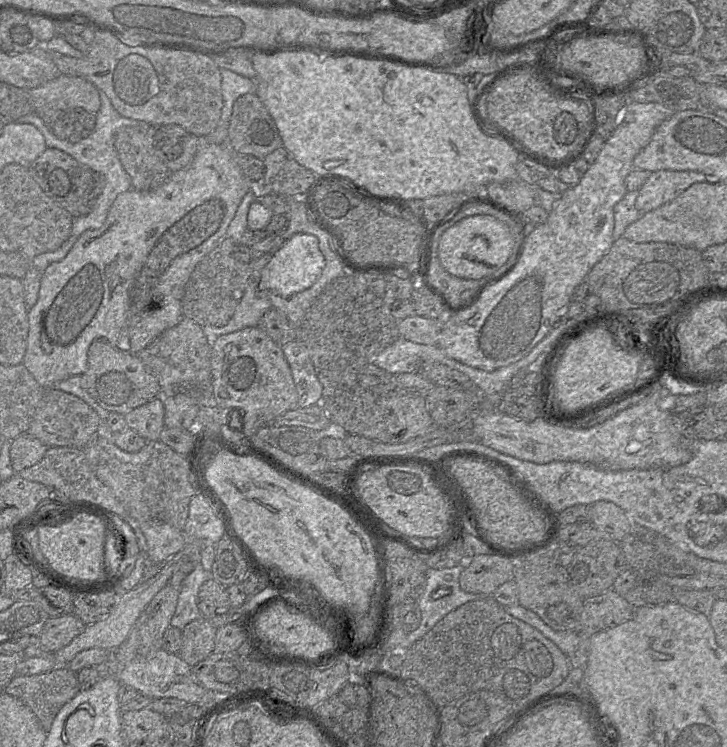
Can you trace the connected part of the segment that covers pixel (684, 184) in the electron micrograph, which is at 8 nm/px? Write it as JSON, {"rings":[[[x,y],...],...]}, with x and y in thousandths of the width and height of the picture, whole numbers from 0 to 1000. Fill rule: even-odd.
{"rings":[[[906,228],[897,230],[879,254],[876,281],[889,285],[924,269],[970,236],[957,229]]]}

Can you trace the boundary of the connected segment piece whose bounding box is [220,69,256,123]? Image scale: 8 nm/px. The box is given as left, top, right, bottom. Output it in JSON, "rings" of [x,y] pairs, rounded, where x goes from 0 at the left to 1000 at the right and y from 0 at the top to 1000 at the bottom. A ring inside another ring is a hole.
{"rings":[[[304,92],[303,98],[305,102],[304,120],[307,130],[303,162],[314,165],[322,137],[338,124],[352,124],[352,108],[314,92]]]}

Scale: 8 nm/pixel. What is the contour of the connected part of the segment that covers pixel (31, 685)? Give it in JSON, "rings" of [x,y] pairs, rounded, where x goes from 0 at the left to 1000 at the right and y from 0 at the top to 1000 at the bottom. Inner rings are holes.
{"rings":[[[78,892],[52,904],[22,904],[4,925],[39,945],[65,979],[83,949],[111,924],[105,901]]]}

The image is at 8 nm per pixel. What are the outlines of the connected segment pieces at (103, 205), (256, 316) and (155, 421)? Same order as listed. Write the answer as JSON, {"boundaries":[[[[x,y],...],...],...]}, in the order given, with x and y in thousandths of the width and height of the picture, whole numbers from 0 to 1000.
{"boundaries":[[[[138,122],[138,134],[139,134],[139,142],[138,146],[131,153],[132,162],[128,175],[122,182],[113,185],[110,189],[105,191],[99,191],[92,186],[78,185],[72,178],[70,173],[67,173],[61,166],[55,155],[50,151],[41,151],[22,161],[23,163],[28,165],[39,165],[48,169],[58,178],[63,195],[66,198],[78,198],[92,205],[111,220],[122,224],[132,233],[142,233],[142,236],[144,237],[144,250],[142,252],[140,257],[135,261],[127,281],[120,288],[105,290],[100,293],[98,313],[95,319],[78,335],[54,340],[43,347],[43,356],[50,359],[55,364],[59,364],[69,353],[85,348],[94,340],[98,331],[106,321],[106,319],[116,309],[138,305],[143,300],[149,282],[154,272],[162,262],[162,260],[176,256],[182,252],[179,237],[171,228],[157,195],[158,181],[166,171],[172,169],[177,169],[180,166],[201,166],[201,165],[168,157],[158,147],[147,127],[139,122]]],[[[343,367],[343,380],[337,394],[327,407],[320,424],[312,435],[296,438],[283,435],[279,444],[292,465],[300,451],[329,443],[340,438],[352,438],[363,419],[374,411],[371,402],[359,398],[352,390],[348,367]]],[[[216,531],[171,556],[175,572],[202,590],[217,589],[226,569],[224,531]]]]}

